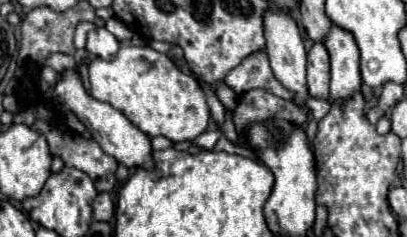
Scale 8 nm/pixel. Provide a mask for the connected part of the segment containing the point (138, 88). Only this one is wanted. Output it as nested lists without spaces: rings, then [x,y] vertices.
[[[123,46],[111,62],[93,58],[89,62],[89,80],[95,100],[109,102],[151,138],[165,136],[173,142],[191,142],[207,130],[209,106],[201,84],[181,72],[167,54],[159,54],[149,46]]]

